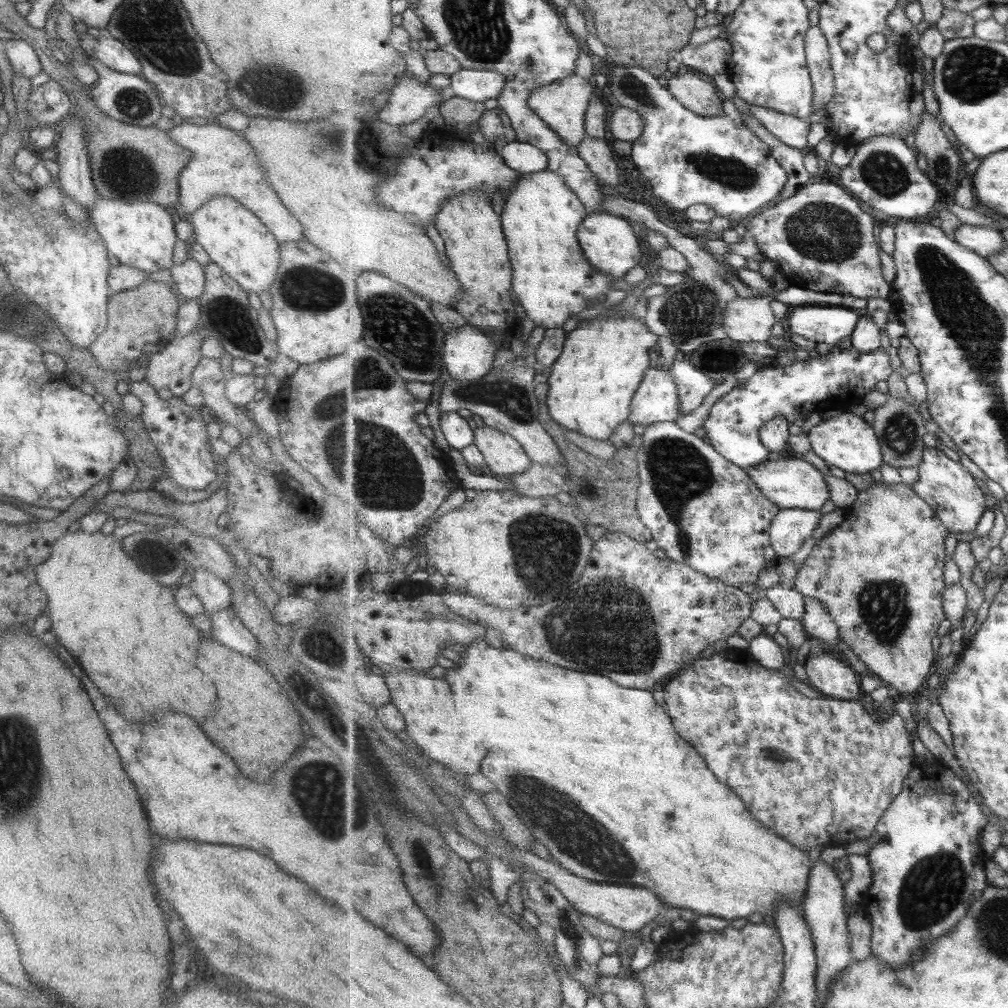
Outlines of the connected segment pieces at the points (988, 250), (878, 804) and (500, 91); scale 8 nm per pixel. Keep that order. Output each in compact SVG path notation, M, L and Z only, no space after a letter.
M966 223L958 226L958 232L954 234L954 239L985 257L990 257L996 252L1002 252L1002 248L1006 248L1007 244L1002 230L996 227L976 226Z
M728 648L721 653L714 654L711 658L697 659L685 669L684 674L671 680L665 686L664 691L670 716L673 716L674 724L678 726L678 732L687 741L690 741L690 744L694 744L698 748L698 752L702 752L702 756L706 756L706 760L710 760L709 767L717 773L718 778L738 792L746 800L746 804L750 804L750 812L754 812L754 816L758 816L758 820L762 820L768 828L806 851L818 848L818 846L846 846L855 840L870 838L877 832L878 825L882 822L886 811L890 810L898 796L903 794L906 781L920 760L914 746L914 738L906 728L906 718L898 712L896 704L891 707L893 716L887 721L880 722L874 720L874 716L859 701L834 699L828 696L809 698L792 684L784 671L770 669L766 665L762 665L749 649Z
M463 69L451 77L451 82L457 97L485 103L503 98L508 76L492 70Z

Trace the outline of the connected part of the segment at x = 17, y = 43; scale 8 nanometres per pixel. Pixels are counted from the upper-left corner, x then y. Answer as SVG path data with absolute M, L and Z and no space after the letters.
M14 34L14 38L4 42L5 54L8 55L13 70L21 75L21 78L32 78L43 71L36 50Z

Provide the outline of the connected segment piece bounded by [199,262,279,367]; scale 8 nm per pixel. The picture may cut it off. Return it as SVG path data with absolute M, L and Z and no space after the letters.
M214 262L204 265L204 272L205 290L199 303L201 324L205 327L206 335L217 338L225 352L233 357L249 360L255 366L267 367L273 363L279 354L277 341L266 338L259 323L258 311L248 301L248 292Z

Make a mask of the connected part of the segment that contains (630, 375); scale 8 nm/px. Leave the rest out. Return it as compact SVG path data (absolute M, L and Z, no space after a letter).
M606 313L599 317L579 325L574 331L569 333L565 351L548 371L550 378L550 394L548 404L550 412L556 422L565 429L579 431L594 439L608 441L610 437L618 431L618 428L633 415L633 400L638 389L642 386L646 372L652 366L652 354L650 350L659 349L660 336L652 332L643 319L638 320L633 314L620 316L616 314L614 320Z

